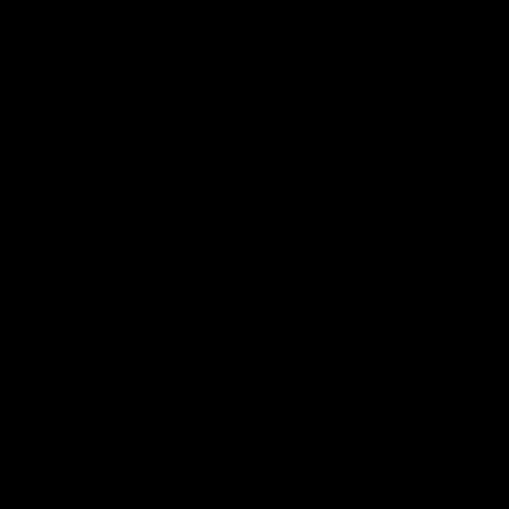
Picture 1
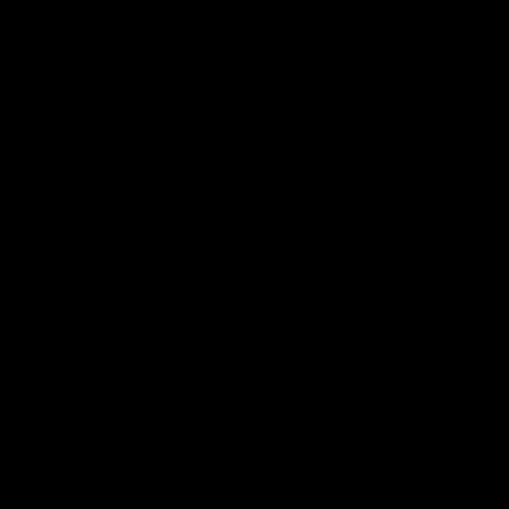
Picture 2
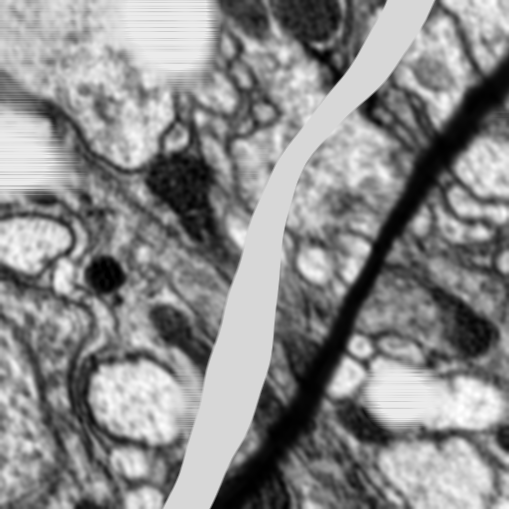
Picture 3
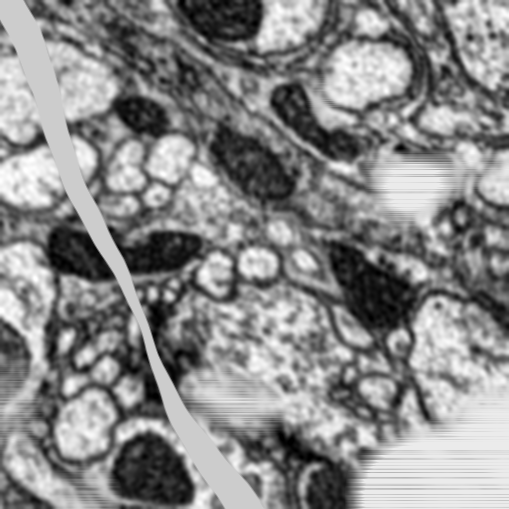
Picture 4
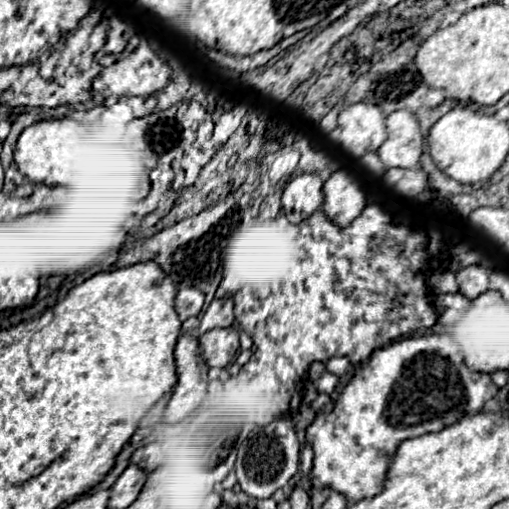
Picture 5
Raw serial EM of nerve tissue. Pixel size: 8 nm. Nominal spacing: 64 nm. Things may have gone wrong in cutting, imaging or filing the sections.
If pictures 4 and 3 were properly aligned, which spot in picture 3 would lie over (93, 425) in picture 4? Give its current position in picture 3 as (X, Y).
(477, 157)

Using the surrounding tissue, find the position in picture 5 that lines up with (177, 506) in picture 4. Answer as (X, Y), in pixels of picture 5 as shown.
(402, 436)

